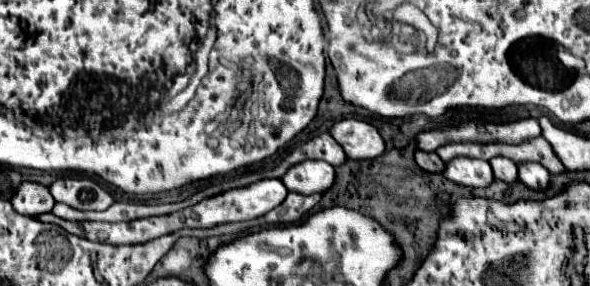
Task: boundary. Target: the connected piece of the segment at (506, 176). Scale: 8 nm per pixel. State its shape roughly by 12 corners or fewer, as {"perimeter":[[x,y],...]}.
{"perimeter":[[492,158],[494,176],[502,182],[516,182],[518,168],[508,158]]}

